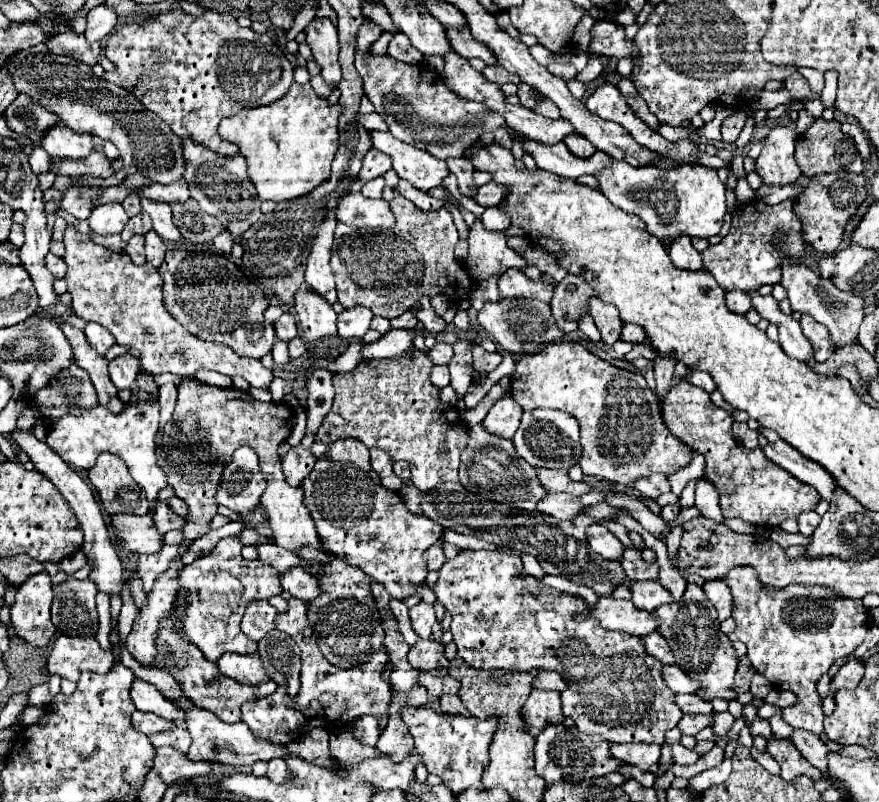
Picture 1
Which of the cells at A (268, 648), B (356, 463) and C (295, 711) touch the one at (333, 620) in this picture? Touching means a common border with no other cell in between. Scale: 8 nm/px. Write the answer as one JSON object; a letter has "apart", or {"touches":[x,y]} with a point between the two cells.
{"A":"apart","B":{"touches":[353,565]},"C":{"touches":[325,656]}}

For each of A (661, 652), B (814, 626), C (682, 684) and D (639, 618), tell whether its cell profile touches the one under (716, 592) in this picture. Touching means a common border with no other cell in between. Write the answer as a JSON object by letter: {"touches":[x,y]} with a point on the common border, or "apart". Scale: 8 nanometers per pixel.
{"A":"apart","B":{"touches":[730,594]},"C":"apart","D":"apart"}

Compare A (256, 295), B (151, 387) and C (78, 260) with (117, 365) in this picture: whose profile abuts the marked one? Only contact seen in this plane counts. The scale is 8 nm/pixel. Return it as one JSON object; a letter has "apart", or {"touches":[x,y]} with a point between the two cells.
{"A":"apart","B":{"touches":[135,379]},"C":{"touches":[138,364]}}

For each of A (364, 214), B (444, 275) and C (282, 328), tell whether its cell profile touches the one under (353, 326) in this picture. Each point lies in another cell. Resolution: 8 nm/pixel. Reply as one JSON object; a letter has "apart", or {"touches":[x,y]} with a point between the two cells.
{"A":"apart","B":{"touches":[364,306]},"C":"apart"}

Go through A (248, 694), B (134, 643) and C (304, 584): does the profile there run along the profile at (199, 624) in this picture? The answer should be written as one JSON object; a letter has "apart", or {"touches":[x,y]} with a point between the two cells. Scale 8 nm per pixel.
{"A":{"touches":[182,636]},"B":{"touches":[176,579]},"C":{"touches":[280,583]}}

